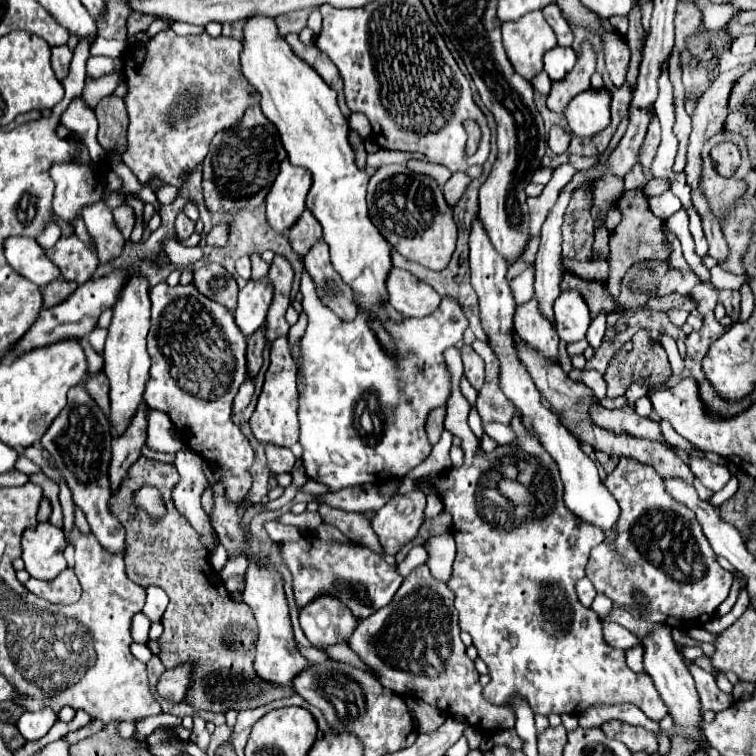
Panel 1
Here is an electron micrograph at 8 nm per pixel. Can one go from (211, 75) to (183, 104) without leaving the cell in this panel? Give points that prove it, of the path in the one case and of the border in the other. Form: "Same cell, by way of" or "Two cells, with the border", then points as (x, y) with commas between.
Same cell, by way of (199, 88)

